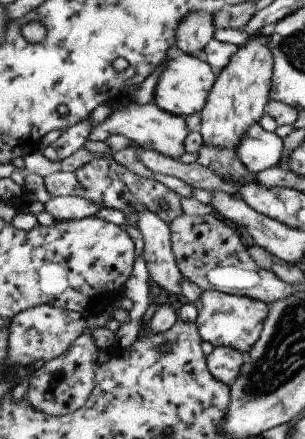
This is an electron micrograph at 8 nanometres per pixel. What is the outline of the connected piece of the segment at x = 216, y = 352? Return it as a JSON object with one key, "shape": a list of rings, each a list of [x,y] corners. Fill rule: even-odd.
{"shape":[[[216,347],[209,354],[209,370],[220,382],[230,386],[236,381],[242,366],[244,357],[241,351],[231,347]]]}

